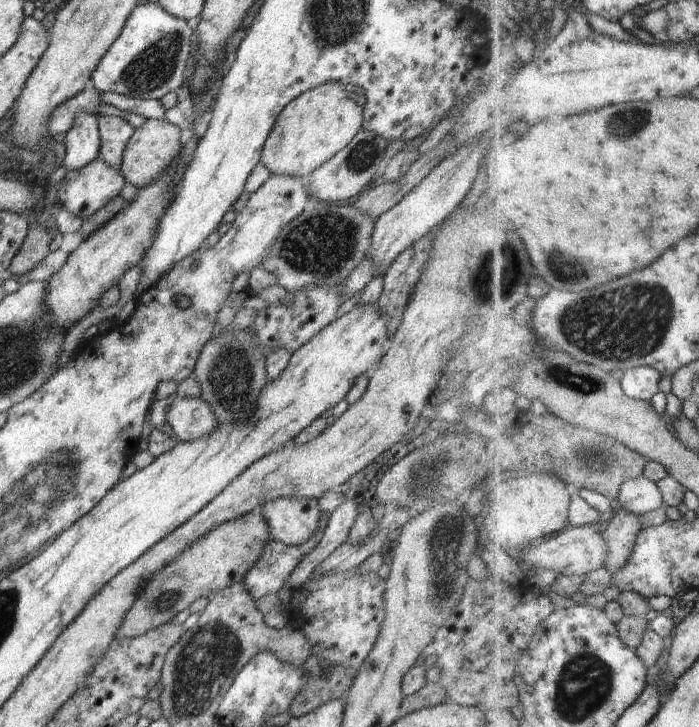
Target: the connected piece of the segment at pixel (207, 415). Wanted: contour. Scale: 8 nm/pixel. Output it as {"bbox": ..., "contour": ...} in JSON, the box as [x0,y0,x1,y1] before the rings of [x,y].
{"bbox":[165,395,219,442],"contour":[[[176,395],[167,410],[165,422],[170,424],[177,439],[182,442],[190,442],[202,434],[210,434],[219,424],[205,399]]]}

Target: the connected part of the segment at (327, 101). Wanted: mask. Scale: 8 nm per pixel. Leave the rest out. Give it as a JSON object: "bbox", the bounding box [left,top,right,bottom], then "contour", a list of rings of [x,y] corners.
{"bbox":[260,84,363,177],"contour":[[[321,84],[292,100],[278,115],[262,148],[260,162],[272,174],[302,177],[318,170],[360,132],[363,108],[341,84]]]}

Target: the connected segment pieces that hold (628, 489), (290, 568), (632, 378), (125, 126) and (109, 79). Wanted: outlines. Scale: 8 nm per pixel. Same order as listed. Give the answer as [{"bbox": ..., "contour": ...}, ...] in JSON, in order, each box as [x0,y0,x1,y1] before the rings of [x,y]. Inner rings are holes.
[{"bbox":[618,476,666,516],"contour":[[[646,476],[631,478],[625,482],[618,501],[626,511],[640,514],[640,516],[666,506],[658,483]]]},{"bbox":[241,511,329,601],"contour":[[[322,511],[318,530],[302,546],[284,546],[282,542],[272,540],[267,543],[256,564],[241,581],[242,586],[247,588],[248,594],[255,601],[266,594],[276,594],[284,588],[298,563],[322,540],[329,515],[328,512]]]},{"bbox":[621,366,662,401],"contour":[[[651,366],[625,371],[621,379],[626,394],[643,401],[652,401],[660,393],[660,380],[662,374]]]},{"bbox":[98,114,135,167],"contour":[[[99,114],[98,126],[101,138],[99,159],[108,166],[118,167],[122,162],[122,154],[126,150],[126,144],[134,134],[135,127],[122,117]]]},{"bbox":[89,3,192,100],"contour":[[[158,3],[136,5],[118,38],[92,72],[89,87],[133,99],[160,100],[164,94],[177,91],[186,80],[192,34],[187,21],[170,16]]]}]

